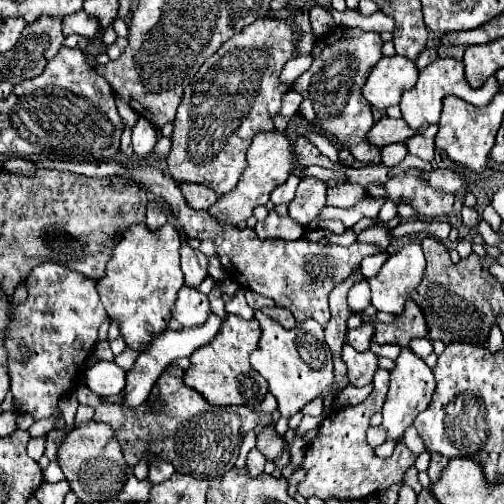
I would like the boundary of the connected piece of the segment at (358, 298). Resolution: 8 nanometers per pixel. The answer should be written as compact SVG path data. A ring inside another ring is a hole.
M366 280L354 284L348 292L348 304L354 312L360 312L364 310L368 304L370 304L370 286Z

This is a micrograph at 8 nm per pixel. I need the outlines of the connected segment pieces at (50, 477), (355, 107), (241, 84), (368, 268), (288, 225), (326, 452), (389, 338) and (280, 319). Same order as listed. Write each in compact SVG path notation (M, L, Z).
M52 460L52 462L48 464L48 468L44 470L44 478L46 478L49 483L56 483L60 480L64 480L64 474L62 474L62 470L60 470L60 466L58 466L56 460Z
M338 26L330 34L320 36L312 50L312 66L304 72L296 84L292 86L302 94L300 114L324 130L326 134L334 134L342 146L350 148L356 160L360 162L376 162L380 164L380 150L368 142L368 130L374 124L372 106L362 96L362 86L374 68L374 64L382 58L382 38L376 32L364 32L360 28Z
M260 18L246 26L242 32L232 36L228 42L216 50L200 66L192 82L184 88L182 104L178 106L178 114L174 120L174 134L172 134L172 150L168 154L168 172L176 182L194 182L212 188L218 196L234 190L242 170L244 170L244 156L252 142L252 138L260 132L272 132L274 116L280 112L282 96L288 92L288 86L280 84L278 76L294 54L294 32L284 20L274 18Z
M384 252L384 254L374 254L374 256L364 258L364 262L360 262L360 272L362 272L362 276L364 276L366 280L372 278L372 276L376 276L378 270L380 270L380 266L386 262L386 258L388 258L388 252Z
M274 210L268 212L268 218L262 222L256 222L254 232L260 238L282 238L282 240L294 240L304 234L304 226L290 216L278 216Z
M376 370L376 374L374 374L374 390L372 390L372 394L364 402L360 402L356 406L338 408L334 414L330 414L330 416L324 418L324 422L320 426L320 432L318 432L318 438L304 452L304 462L294 468L294 470L298 470L298 468L304 468L306 470L304 480L296 484L298 486L298 492L304 498L318 496L322 500L330 500L330 498L338 498L338 500L364 500L364 498L368 498L372 494L384 492L392 484L402 482L406 470L414 464L416 454L410 452L404 442L400 442L400 444L396 444L396 450L392 452L390 458L378 458L376 452L374 452L374 448L366 442L366 431L369 428L370 419L374 415L374 412L382 410L384 400L386 400L386 394L388 394L388 384L390 384L390 372L388 370Z
M408 300L404 312L398 314L392 324L374 322L374 336L372 336L372 340L376 344L408 346L410 340L424 338L424 336L426 336L424 314L412 300Z
M274 306L274 308L262 308L262 312L264 312L268 318L272 318L274 322L282 324L284 328L292 328L292 326L296 326L296 320L292 318L292 314L290 314L286 308L278 308L278 306Z

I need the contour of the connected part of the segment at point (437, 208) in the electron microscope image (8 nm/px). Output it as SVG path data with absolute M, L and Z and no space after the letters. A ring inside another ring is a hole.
M408 168L396 174L394 178L388 180L388 186L384 188L388 190L388 196L392 200L408 198L410 206L416 208L420 216L442 216L452 212L454 196L452 194L440 196L440 190L430 188L430 184L420 178L418 168Z

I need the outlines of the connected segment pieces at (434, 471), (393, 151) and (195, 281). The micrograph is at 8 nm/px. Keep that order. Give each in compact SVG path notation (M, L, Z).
M430 452L430 456L432 458L430 458L430 466L428 466L428 476L430 476L432 482L436 482L440 478L440 472L446 468L448 460L438 452Z
M392 144L382 148L382 164L384 166L396 166L398 162L404 160L404 156L408 154L406 144Z
M182 244L180 248L180 262L184 272L184 286L196 288L208 276L208 256L190 248L188 244Z

